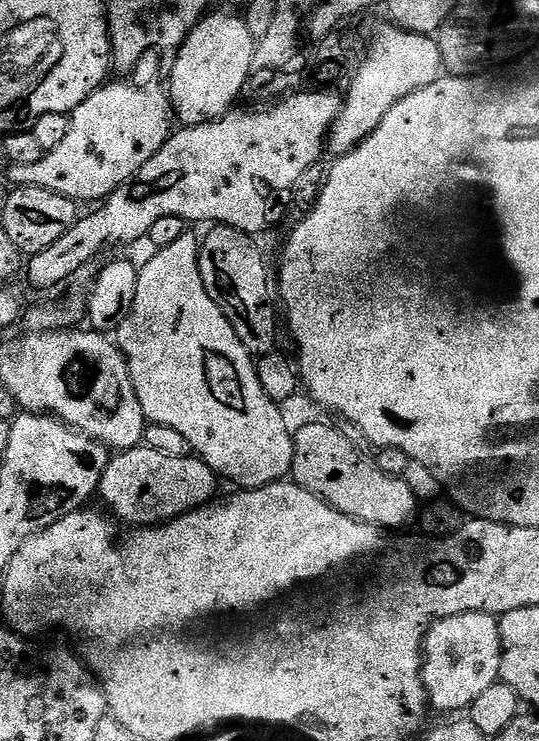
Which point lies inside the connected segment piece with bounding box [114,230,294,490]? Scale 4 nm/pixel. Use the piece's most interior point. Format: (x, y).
(190, 372)

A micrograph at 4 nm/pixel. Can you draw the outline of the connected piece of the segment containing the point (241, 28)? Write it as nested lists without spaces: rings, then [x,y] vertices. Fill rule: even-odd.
[[[242,2],[224,4],[218,8],[209,6],[186,30],[170,61],[172,111],[183,127],[193,128],[199,124],[209,124],[211,120],[219,120],[227,112],[233,111],[237,103],[235,100],[242,96],[258,39],[250,30],[249,19],[246,18],[247,8]]]

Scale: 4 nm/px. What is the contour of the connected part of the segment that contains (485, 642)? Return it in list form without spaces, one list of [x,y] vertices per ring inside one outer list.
[[[467,612],[440,620],[424,637],[422,671],[429,705],[435,711],[437,708],[440,712],[463,713],[500,680],[501,662],[502,642],[497,617],[488,612]]]

